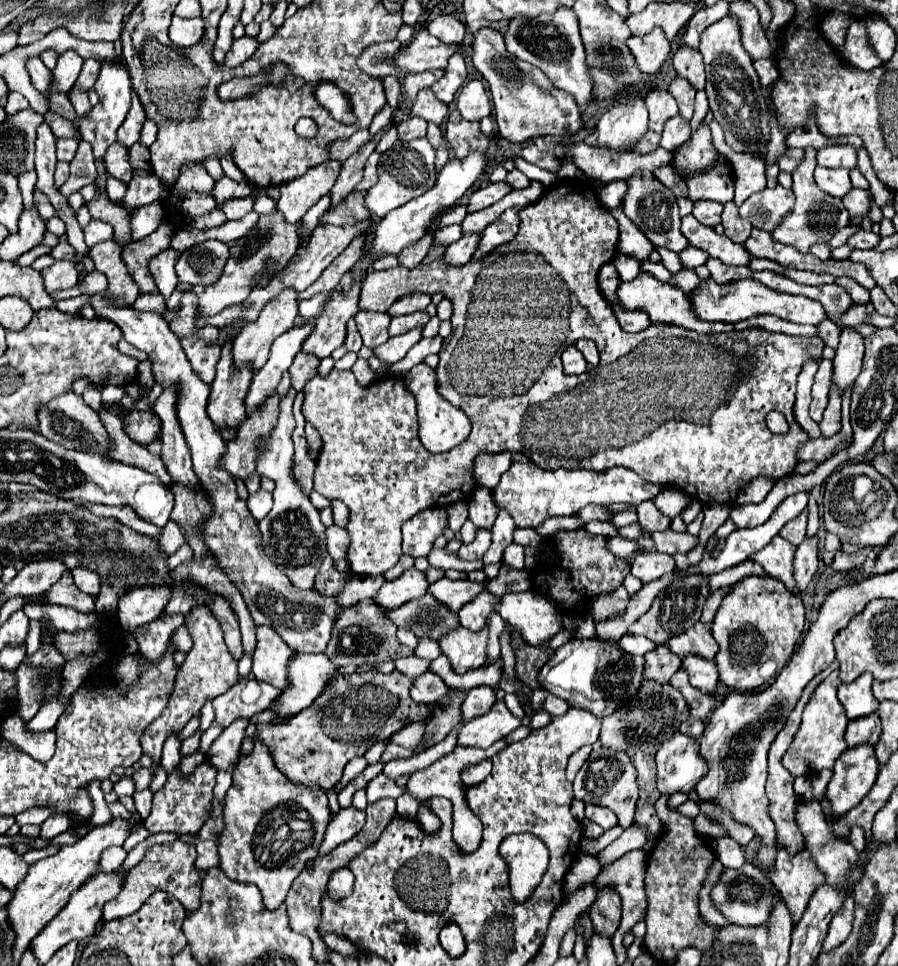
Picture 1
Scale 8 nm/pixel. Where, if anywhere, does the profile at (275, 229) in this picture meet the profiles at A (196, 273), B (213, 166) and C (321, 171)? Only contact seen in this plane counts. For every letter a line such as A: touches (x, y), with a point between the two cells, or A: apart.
A: touches (221, 272)
B: apart
C: touches (286, 219)

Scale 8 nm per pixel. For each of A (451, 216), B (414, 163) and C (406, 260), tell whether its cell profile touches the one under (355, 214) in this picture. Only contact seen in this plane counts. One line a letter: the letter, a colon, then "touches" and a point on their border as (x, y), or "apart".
A: apart
B: touches (365, 204)
C: apart

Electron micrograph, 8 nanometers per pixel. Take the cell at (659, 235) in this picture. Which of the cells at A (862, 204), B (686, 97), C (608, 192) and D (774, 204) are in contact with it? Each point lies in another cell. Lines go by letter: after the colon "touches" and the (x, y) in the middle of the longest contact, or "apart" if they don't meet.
A: apart
B: apart
C: touches (625, 192)
D: apart

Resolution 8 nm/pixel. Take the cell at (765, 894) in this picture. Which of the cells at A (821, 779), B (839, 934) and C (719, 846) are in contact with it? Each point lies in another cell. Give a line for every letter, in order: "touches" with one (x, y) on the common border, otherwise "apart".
A: apart
B: apart
C: touches (734, 867)

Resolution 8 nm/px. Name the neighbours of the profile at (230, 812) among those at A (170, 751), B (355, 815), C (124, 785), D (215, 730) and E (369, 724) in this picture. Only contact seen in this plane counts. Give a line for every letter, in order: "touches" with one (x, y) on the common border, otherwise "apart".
A: apart
B: touches (323, 835)
C: apart
D: apart
E: touches (279, 768)

